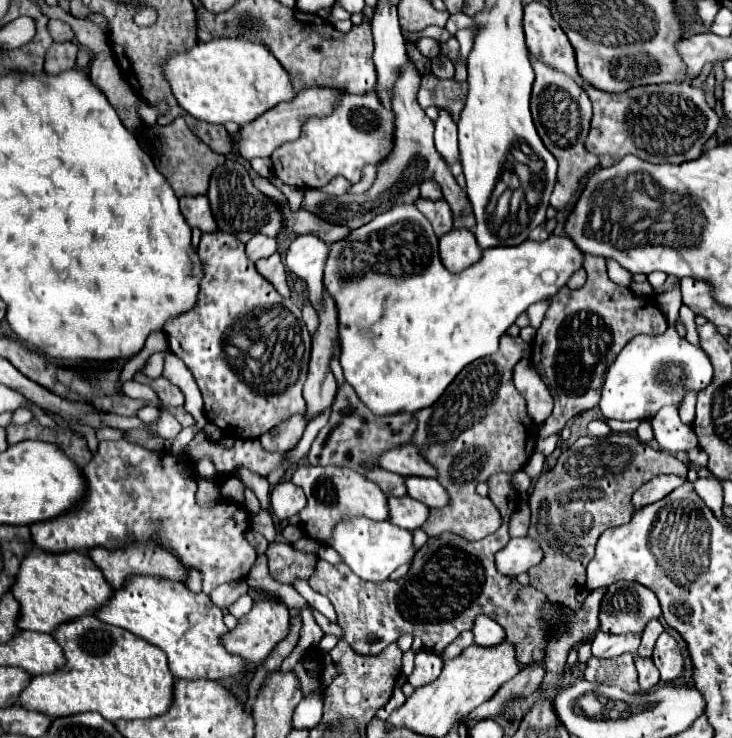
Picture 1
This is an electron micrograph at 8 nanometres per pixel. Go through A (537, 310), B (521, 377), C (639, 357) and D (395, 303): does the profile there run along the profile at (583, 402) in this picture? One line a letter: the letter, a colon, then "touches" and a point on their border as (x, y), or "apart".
A: touches (544, 314)
B: touches (547, 389)
C: touches (620, 351)
D: touches (557, 292)

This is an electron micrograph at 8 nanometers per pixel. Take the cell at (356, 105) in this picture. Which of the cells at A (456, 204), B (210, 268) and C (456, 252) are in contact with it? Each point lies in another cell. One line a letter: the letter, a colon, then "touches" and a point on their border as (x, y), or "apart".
A: touches (393, 130)
B: apart
C: apart

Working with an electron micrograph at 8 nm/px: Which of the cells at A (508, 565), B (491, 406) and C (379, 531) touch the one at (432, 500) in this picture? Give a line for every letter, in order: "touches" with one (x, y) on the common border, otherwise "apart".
A: apart
B: touches (445, 491)
C: apart

